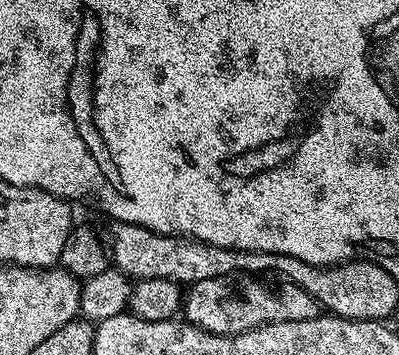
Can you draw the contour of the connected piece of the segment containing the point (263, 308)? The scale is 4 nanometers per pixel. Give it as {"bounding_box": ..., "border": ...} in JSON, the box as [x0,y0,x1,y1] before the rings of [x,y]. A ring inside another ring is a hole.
{"bounding_box":[183,274,319,336],"border":[[[241,274],[236,278],[220,276],[219,278],[203,278],[203,282],[195,282],[188,285],[183,296],[183,316],[196,328],[207,330],[211,334],[223,334],[224,336],[234,336],[240,332],[246,332],[252,328],[258,328],[264,324],[274,324],[275,322],[303,322],[315,318],[319,314],[319,305],[307,290],[295,286],[295,282],[278,278],[269,274],[264,277],[265,284],[257,281],[258,277],[253,274]]]}

